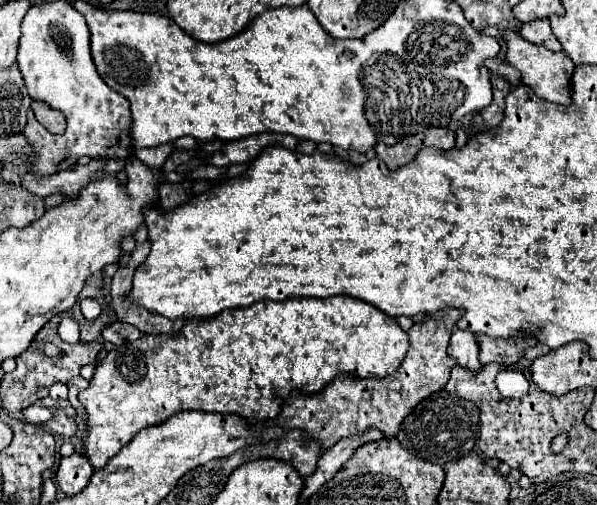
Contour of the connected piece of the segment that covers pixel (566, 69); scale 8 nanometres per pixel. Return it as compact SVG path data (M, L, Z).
M501 29L503 39L507 43L507 61L521 71L523 75L523 83L529 85L539 97L553 101L553 103L561 103L567 105L569 103L569 79L573 75L573 61L563 53L563 51L549 51L541 45L531 45L527 43L517 31L511 29Z

